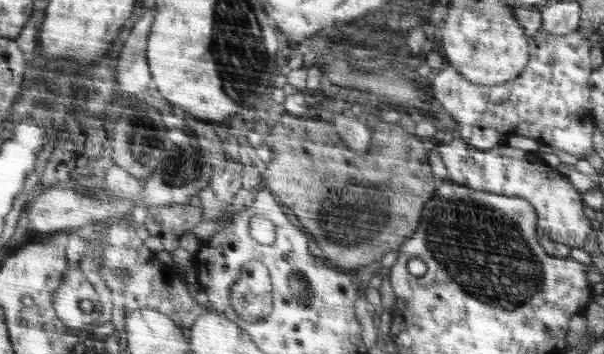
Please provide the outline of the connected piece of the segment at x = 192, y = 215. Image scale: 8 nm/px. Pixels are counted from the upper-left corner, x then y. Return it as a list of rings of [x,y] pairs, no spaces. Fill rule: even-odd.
[[[195,202],[152,206],[147,212],[144,226],[151,235],[160,238],[165,252],[169,253],[177,250],[181,235],[193,230],[204,217]]]

